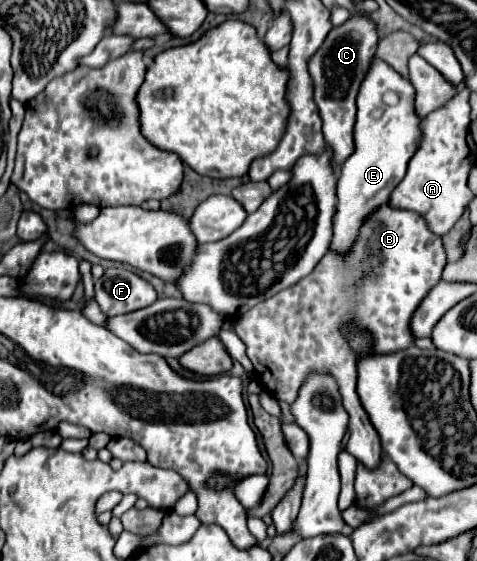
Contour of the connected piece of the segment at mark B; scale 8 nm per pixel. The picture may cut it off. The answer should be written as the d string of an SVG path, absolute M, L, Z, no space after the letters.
M388 204L378 208L378 212L370 214L366 224L362 226L360 238L356 240L352 252L346 258L338 258L332 252L328 252L314 272L306 278L302 278L298 284L278 292L278 296L272 296L270 300L264 300L262 304L254 306L246 316L238 320L234 326L234 332L246 346L246 354L254 366L254 374L260 384L280 402L292 404L298 396L298 388L306 380L306 374L310 372L330 372L340 384L340 392L344 398L344 408L350 414L350 440L346 444L346 452L352 454L364 468L376 470L382 462L382 448L378 444L378 434L374 428L370 428L370 420L366 420L366 412L362 412L362 404L356 396L356 356L350 352L350 346L346 342L346 336L340 332L340 326L348 320L356 320L358 324L370 328L372 332L372 352L396 352L412 342L410 334L410 318L422 298L440 282L442 270L446 266L446 254L442 248L442 240L434 236L424 218L416 212L408 210L394 210Z

